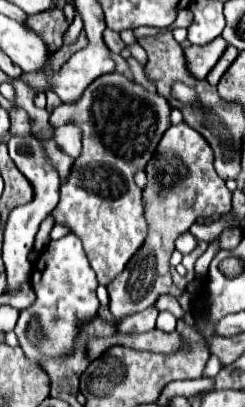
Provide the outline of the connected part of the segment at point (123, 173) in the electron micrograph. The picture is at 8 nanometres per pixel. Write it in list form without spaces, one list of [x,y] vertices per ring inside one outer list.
[[[112,72],[96,78],[84,90],[80,100],[72,104],[60,104],[50,114],[52,126],[64,126],[72,122],[82,130],[82,152],[74,160],[68,180],[60,186],[60,202],[56,210],[52,210],[52,216],[56,224],[66,224],[82,240],[88,262],[96,272],[98,282],[104,286],[108,286],[120,274],[120,270],[126,268],[128,260],[142,248],[148,236],[148,220],[144,214],[142,190],[136,186],[134,174],[138,170],[144,170],[150,158],[154,156],[160,138],[170,126],[170,112],[172,106],[162,94],[150,92],[144,86],[128,80],[126,76]]]

